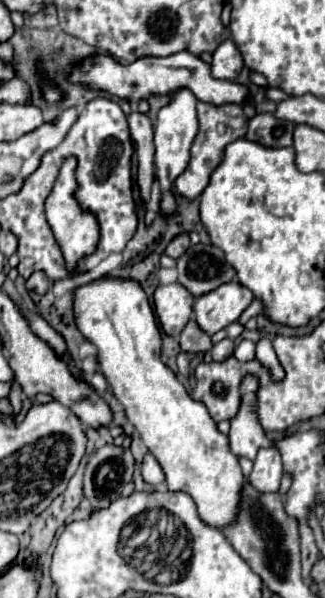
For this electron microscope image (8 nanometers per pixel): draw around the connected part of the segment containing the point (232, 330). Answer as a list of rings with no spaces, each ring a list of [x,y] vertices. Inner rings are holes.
[[[239,322],[232,323],[224,329],[221,329],[221,331],[217,331],[217,333],[211,337],[211,341],[217,343],[217,341],[221,341],[221,339],[225,339],[225,337],[235,339],[243,332],[243,330],[244,327]]]

